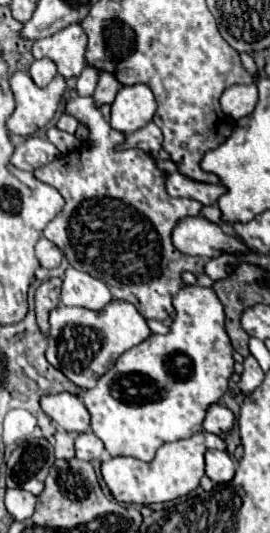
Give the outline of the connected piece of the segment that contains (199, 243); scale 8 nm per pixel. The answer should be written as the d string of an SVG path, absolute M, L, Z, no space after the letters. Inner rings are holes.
M200 216L180 220L174 228L172 240L180 252L204 258L214 258L218 252L234 252L234 256L250 252L240 238L224 234L218 224Z

